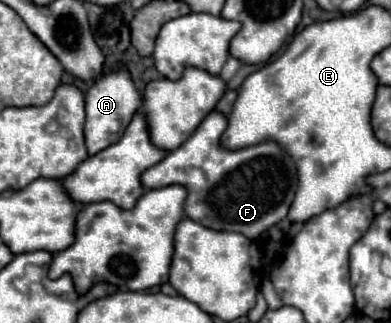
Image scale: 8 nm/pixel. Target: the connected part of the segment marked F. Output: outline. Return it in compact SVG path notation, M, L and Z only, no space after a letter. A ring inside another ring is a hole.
M212 111L196 133L176 151L170 151L160 163L146 169L142 185L158 189L166 185L186 185L186 215L204 227L216 231L242 233L258 239L264 231L286 219L298 189L298 169L294 159L272 139L244 149L222 149L220 137L228 127L228 117Z

